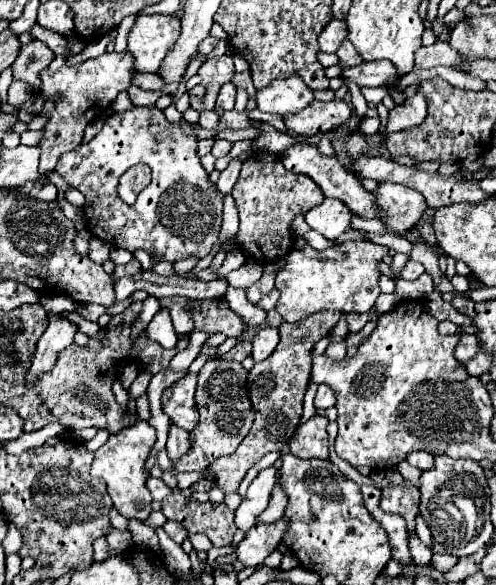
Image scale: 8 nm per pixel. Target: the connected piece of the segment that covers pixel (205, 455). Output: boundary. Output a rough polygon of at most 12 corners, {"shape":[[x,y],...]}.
{"shape":[[241,363],[199,371],[199,423],[175,471],[207,469],[247,437],[255,411]]}

